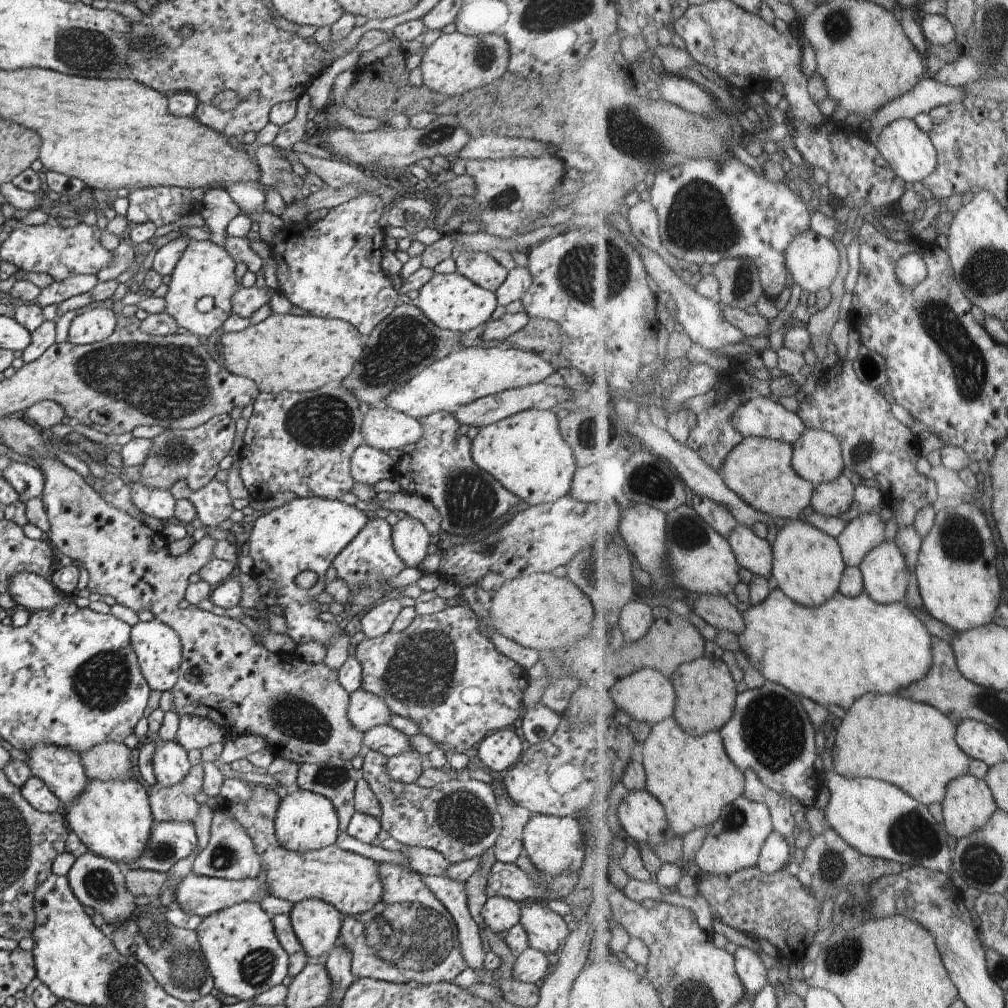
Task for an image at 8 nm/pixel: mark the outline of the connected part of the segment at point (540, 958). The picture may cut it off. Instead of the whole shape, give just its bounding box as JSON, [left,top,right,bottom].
[512,947,549,984]

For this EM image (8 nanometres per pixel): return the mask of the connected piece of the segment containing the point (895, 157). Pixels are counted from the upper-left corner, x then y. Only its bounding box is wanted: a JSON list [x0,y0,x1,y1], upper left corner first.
[877,119,941,182]

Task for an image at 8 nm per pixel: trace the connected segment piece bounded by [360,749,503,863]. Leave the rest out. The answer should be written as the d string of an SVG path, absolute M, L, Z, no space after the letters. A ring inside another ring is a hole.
M364 750L362 778L370 785L370 790L377 796L381 815L379 823L381 827L398 842L408 847L426 847L438 851L449 863L469 861L482 856L488 849L492 849L501 836L501 816L497 809L495 794L491 786L476 779L470 779L466 775L462 778L436 784L432 788L422 788L419 784L406 784L393 781L387 773L388 757L373 750Z

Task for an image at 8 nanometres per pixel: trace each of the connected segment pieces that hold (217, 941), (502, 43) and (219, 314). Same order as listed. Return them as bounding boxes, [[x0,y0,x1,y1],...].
[[196,902,289,1000],[420,31,511,97],[164,240,242,337]]

